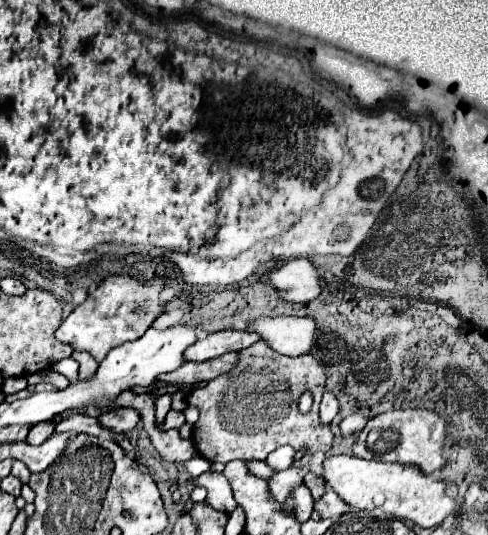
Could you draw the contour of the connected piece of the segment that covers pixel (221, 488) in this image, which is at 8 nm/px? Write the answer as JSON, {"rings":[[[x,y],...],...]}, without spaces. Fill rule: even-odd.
{"rings":[[[210,471],[202,473],[196,479],[196,485],[202,485],[208,489],[206,503],[210,507],[224,511],[224,513],[232,513],[238,507],[238,503],[232,497],[232,489],[230,489],[230,485],[222,473],[210,473]]]}

